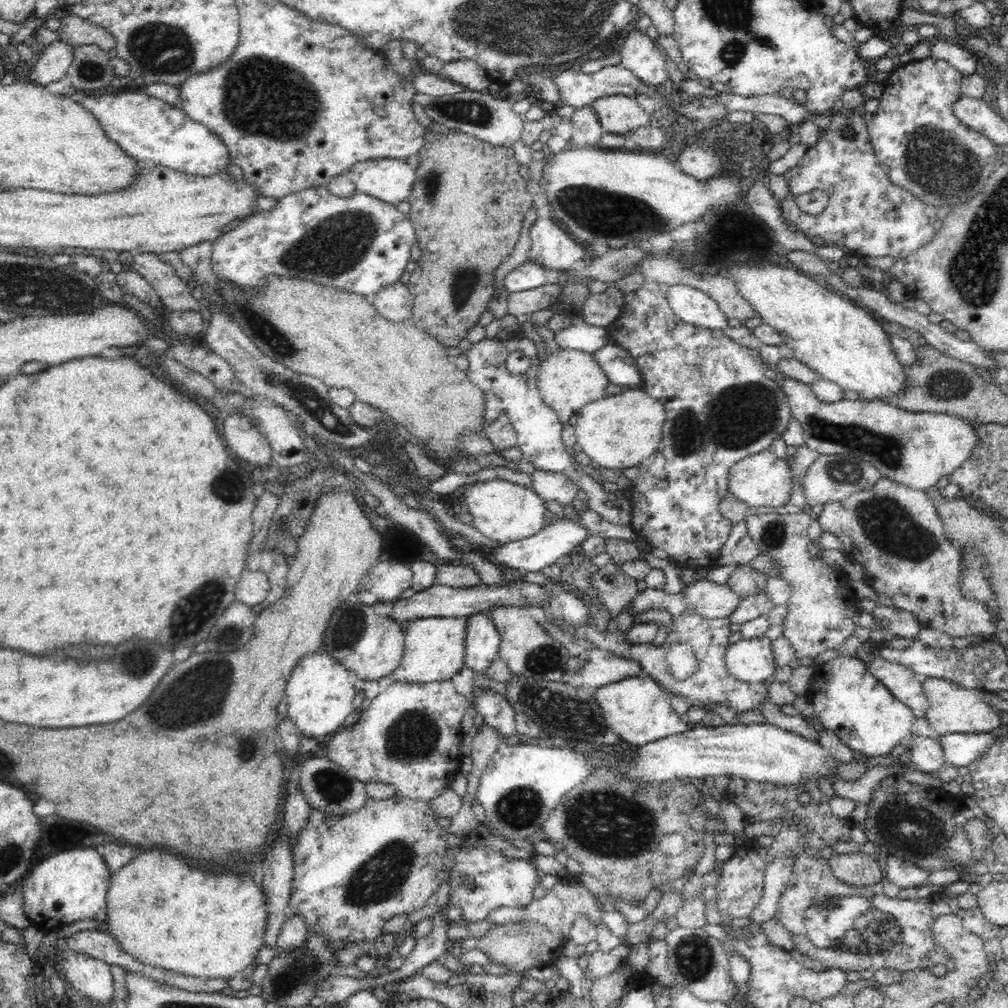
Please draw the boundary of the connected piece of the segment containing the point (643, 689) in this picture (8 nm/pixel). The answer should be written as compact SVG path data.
M636 676L600 686L593 690L593 695L610 728L624 742L639 747L673 734L682 734L689 729L687 720L676 713L668 698L669 693L662 688L654 679L647 680Z

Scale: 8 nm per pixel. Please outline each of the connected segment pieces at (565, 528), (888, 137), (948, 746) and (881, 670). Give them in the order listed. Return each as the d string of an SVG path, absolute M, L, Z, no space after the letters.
M562 518L556 519L556 521L545 526L542 530L534 534L534 536L503 544L499 548L481 548L479 549L479 553L482 555L486 553L486 556L490 560L494 556L494 562L499 567L500 564L504 564L507 568L514 568L514 570L522 572L538 572L542 568L554 564L558 558L576 552L588 535L588 531L579 523L578 519Z
M926 57L901 64L882 82L885 88L879 98L879 106L867 123L870 144L890 182L909 190L922 202L937 209L962 204L982 192L986 180L1000 163L998 146L982 133L964 127L953 113L954 101L962 96L962 77L957 68L942 59Z
M990 732L954 733L936 736L944 749L945 763L958 767L978 760L992 746L997 736Z
M875 656L866 663L870 674L877 678L900 702L906 703L915 717L922 718L930 708L928 699L922 690L925 677L914 674L911 668L898 662L890 662Z

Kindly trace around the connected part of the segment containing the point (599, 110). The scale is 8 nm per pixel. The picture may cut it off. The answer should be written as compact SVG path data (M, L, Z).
M613 94L590 103L598 115L604 133L627 136L642 126L654 126L655 120L638 105L635 97Z

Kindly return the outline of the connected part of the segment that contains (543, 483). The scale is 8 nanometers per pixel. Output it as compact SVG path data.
M535 470L530 475L533 490L546 502L558 502L560 506L571 504L581 488L564 474Z

